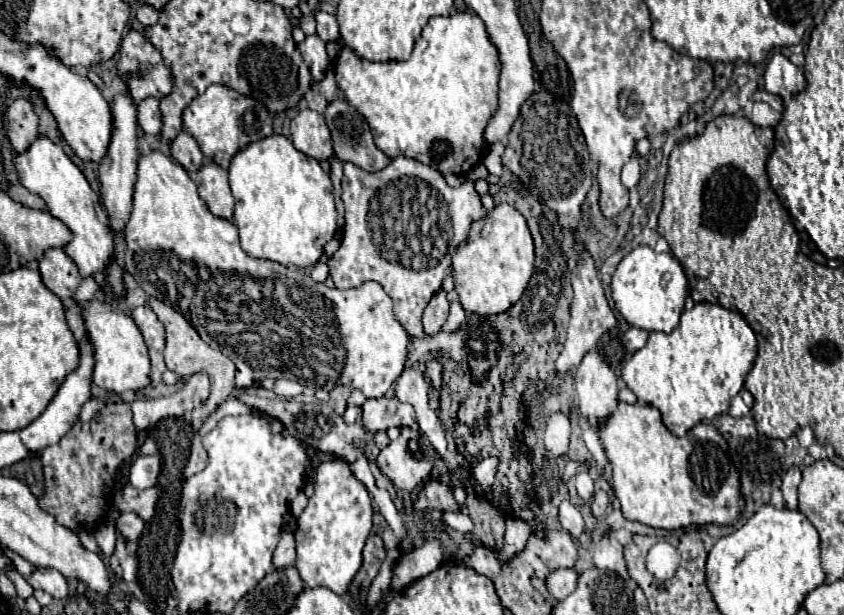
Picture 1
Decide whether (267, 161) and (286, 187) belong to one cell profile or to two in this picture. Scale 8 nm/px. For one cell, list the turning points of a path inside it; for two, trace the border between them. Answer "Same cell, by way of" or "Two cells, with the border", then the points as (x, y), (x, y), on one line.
Same cell, by way of (275, 178)

